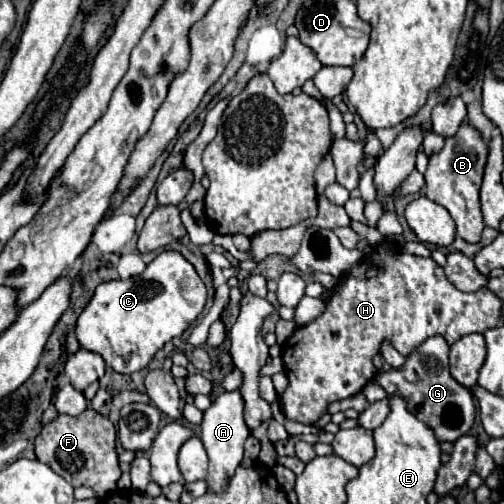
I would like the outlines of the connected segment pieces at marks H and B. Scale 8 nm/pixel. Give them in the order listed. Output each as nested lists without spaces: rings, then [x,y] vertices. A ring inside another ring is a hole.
[[[380,242],[372,246],[372,252],[364,256],[354,268],[350,268],[350,272],[346,272],[346,276],[342,276],[330,290],[326,298],[326,310],[310,324],[298,326],[294,334],[282,344],[284,372],[288,376],[288,388],[278,394],[282,412],[288,420],[312,426],[320,416],[328,412],[328,406],[332,402],[358,394],[370,382],[370,378],[374,378],[372,358],[380,354],[382,340],[392,344],[398,352],[402,352],[402,356],[410,356],[410,352],[430,336],[444,336],[448,344],[454,344],[466,334],[482,334],[490,328],[496,328],[500,318],[502,300],[488,288],[480,288],[470,294],[460,292],[448,282],[444,270],[432,258],[406,254],[396,242]],[[368,268],[376,268],[378,274],[366,278],[364,272]]]
[[[464,120],[460,130],[454,136],[446,138],[442,152],[436,152],[434,156],[430,156],[428,170],[424,174],[426,198],[444,206],[450,212],[452,220],[456,222],[456,234],[464,238],[466,242],[478,242],[484,230],[478,194],[482,186],[486,160],[488,160],[488,144],[480,136],[480,132],[474,126],[470,126],[468,120]]]

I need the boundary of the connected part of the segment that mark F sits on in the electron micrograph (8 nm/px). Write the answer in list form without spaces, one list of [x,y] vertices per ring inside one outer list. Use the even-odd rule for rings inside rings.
[[[88,406],[78,416],[60,414],[46,424],[42,432],[36,436],[36,458],[48,464],[56,474],[68,480],[74,488],[88,486],[96,490],[100,496],[106,496],[108,492],[116,490],[116,482],[122,476],[114,446],[116,446],[114,424],[106,416],[94,412]]]

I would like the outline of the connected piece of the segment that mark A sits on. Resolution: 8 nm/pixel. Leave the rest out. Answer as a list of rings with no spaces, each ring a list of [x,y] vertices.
[[[240,390],[216,394],[212,400],[212,406],[208,410],[204,410],[204,418],[200,424],[200,440],[208,452],[208,458],[210,458],[210,470],[206,476],[208,490],[222,492],[228,486],[230,478],[234,476],[234,470],[242,462],[244,440],[248,438],[248,434],[250,434],[250,430],[244,422],[244,400],[242,400]]]

